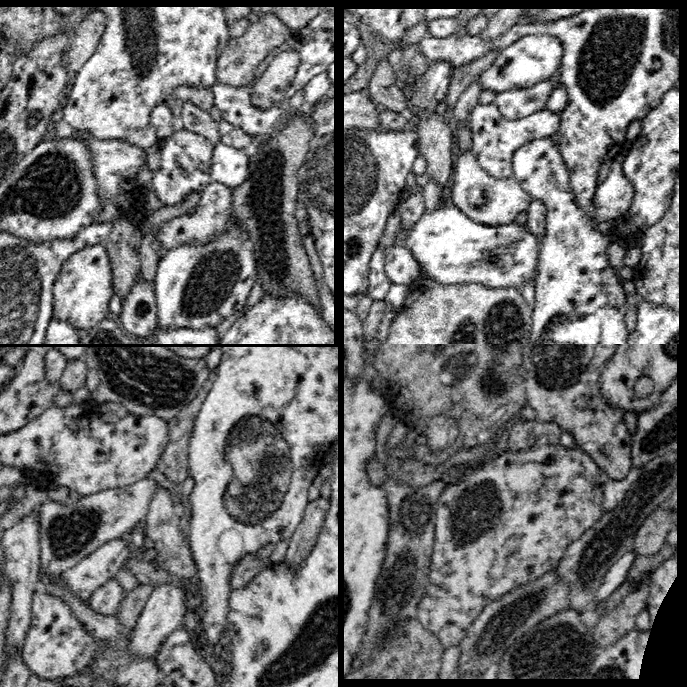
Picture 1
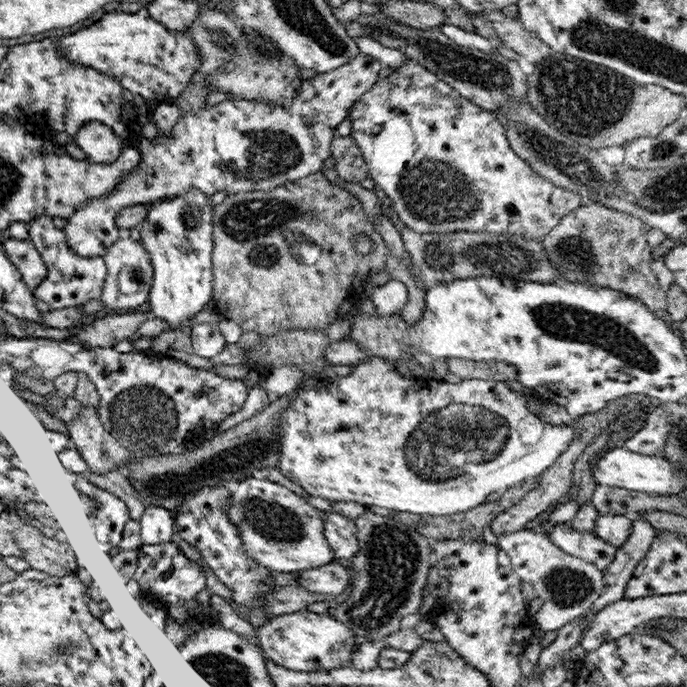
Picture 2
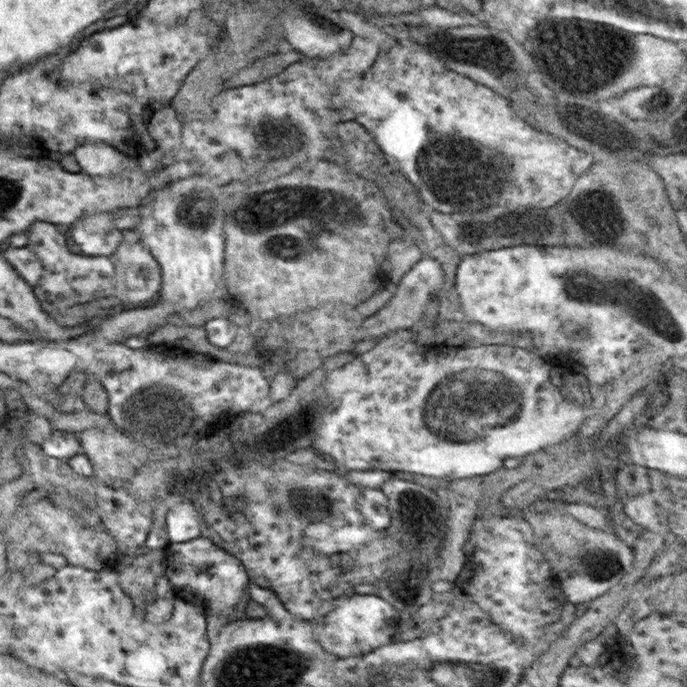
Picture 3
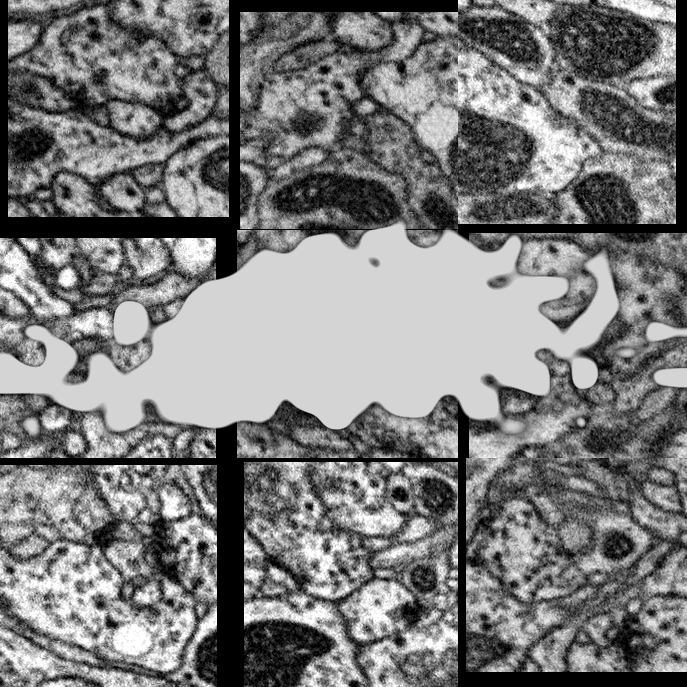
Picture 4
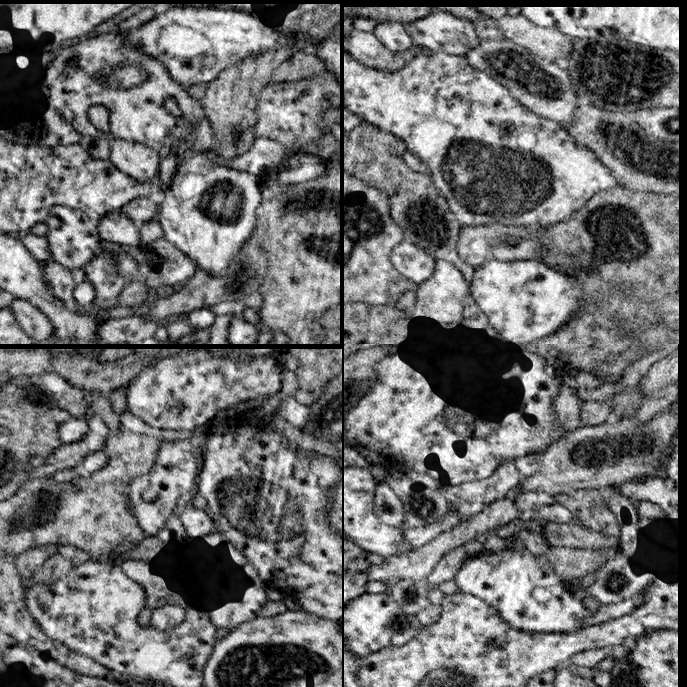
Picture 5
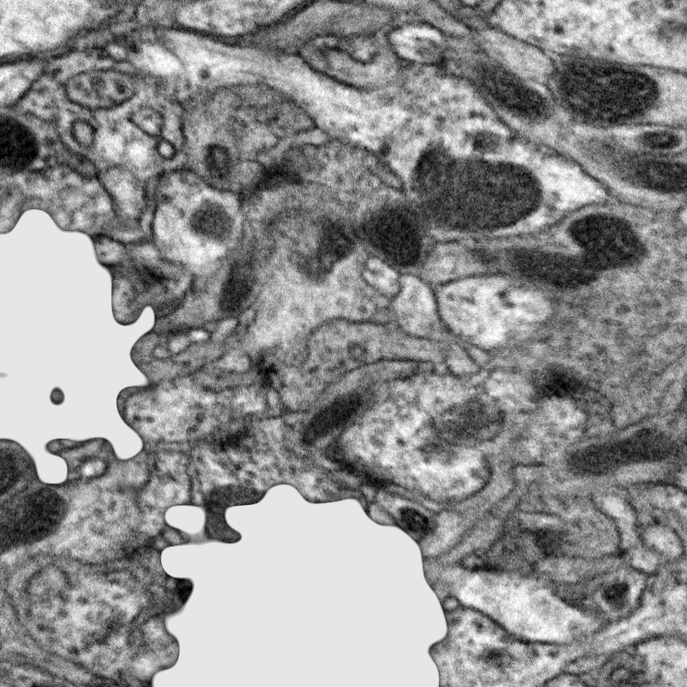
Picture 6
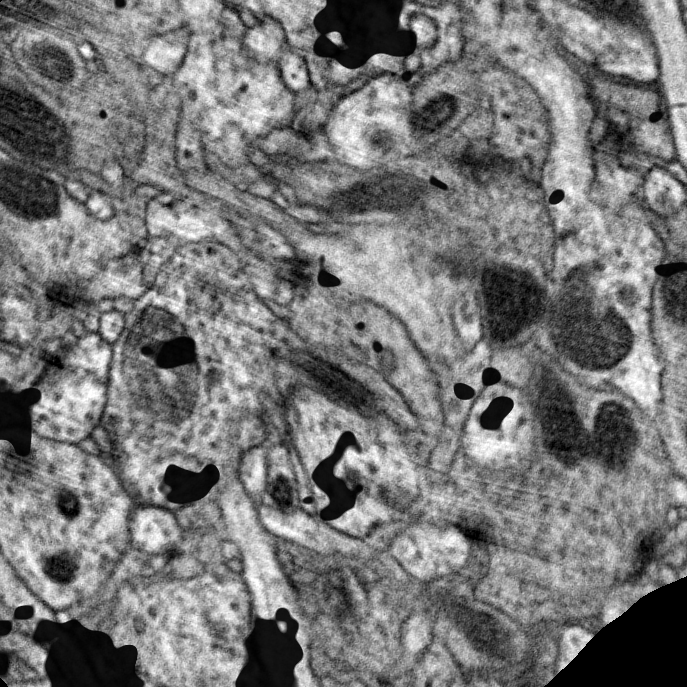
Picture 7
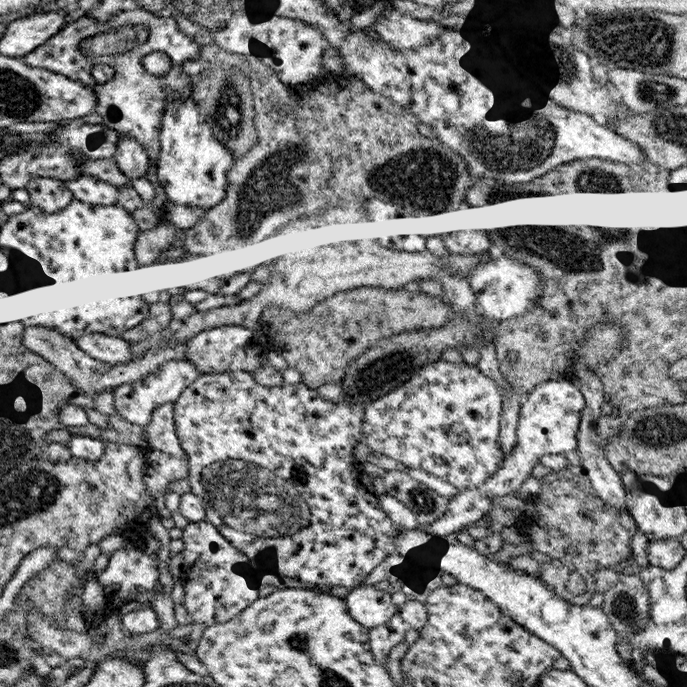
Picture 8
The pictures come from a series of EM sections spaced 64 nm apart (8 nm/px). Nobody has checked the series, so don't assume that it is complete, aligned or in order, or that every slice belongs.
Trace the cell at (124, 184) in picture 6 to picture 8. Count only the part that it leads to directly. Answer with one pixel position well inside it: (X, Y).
(129, 155)

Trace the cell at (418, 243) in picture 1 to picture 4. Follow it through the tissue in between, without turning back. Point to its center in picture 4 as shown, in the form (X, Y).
(208, 183)

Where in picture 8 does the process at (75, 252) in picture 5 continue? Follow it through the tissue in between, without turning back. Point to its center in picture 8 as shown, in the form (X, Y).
(49, 196)

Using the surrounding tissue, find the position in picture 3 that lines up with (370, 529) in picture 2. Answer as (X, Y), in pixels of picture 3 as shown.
(397, 496)

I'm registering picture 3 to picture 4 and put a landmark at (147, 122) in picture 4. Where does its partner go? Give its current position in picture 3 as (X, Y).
(116, 166)

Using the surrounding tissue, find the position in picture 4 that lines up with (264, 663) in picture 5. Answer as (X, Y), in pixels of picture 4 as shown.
(270, 644)

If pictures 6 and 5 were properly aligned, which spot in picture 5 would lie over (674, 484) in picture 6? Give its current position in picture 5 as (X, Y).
(672, 478)

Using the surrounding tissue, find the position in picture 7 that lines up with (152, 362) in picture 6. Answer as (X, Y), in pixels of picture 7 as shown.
(226, 181)

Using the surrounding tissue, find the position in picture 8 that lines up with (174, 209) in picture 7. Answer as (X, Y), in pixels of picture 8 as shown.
(138, 390)

